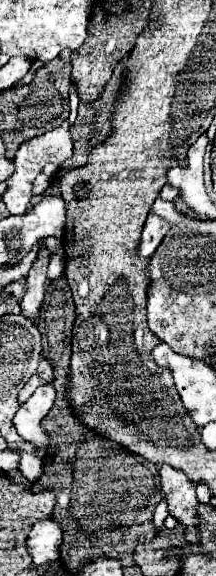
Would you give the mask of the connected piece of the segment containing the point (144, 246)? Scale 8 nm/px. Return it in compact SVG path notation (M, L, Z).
M149 213L147 221L145 221L145 227L141 231L141 241L139 241L139 247L137 247L137 255L139 257L153 255L167 231L169 231L169 223L163 221L161 217Z

